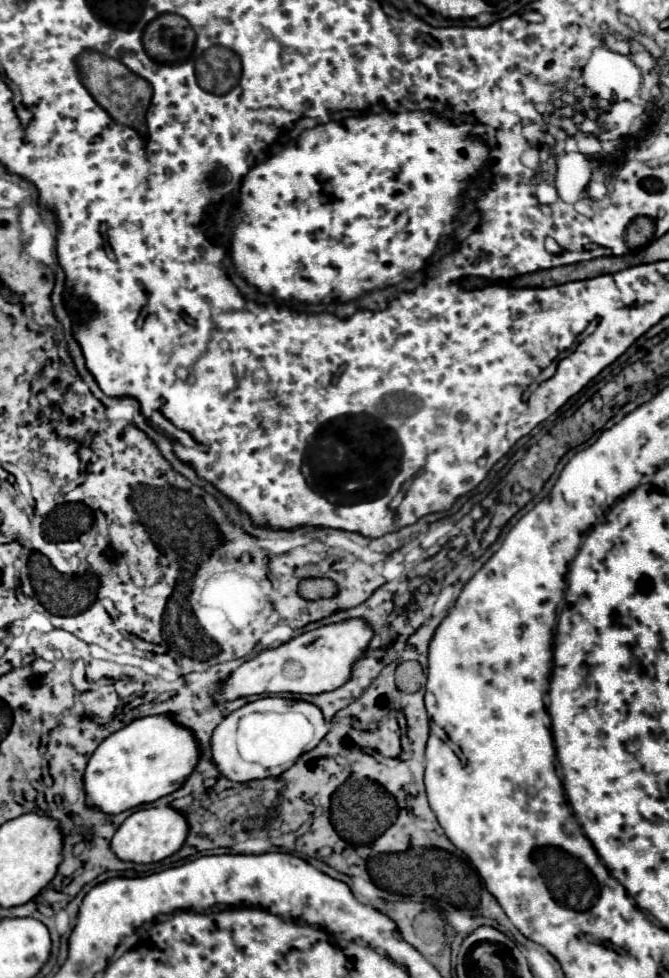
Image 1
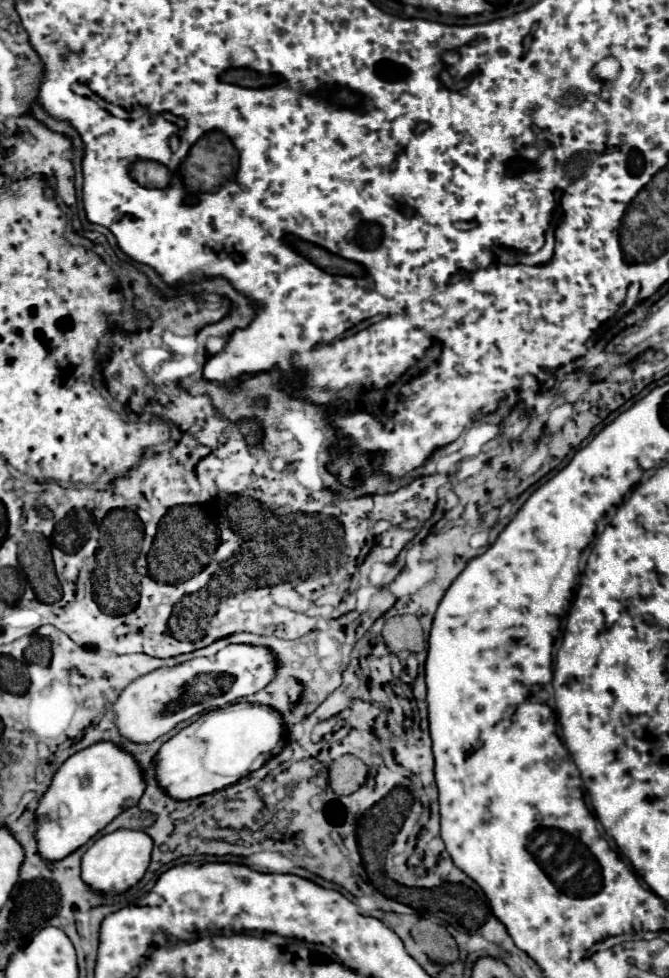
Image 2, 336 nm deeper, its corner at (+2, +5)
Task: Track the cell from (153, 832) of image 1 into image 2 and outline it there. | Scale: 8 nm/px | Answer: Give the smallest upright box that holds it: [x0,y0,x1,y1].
[81,829,153,897]

